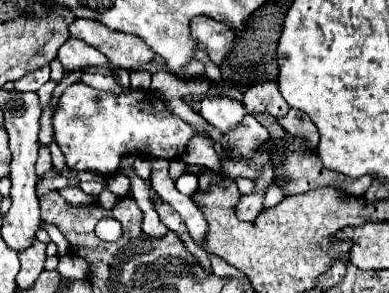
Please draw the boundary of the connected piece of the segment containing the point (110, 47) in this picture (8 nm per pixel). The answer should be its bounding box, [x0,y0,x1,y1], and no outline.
[68,19,154,71]

